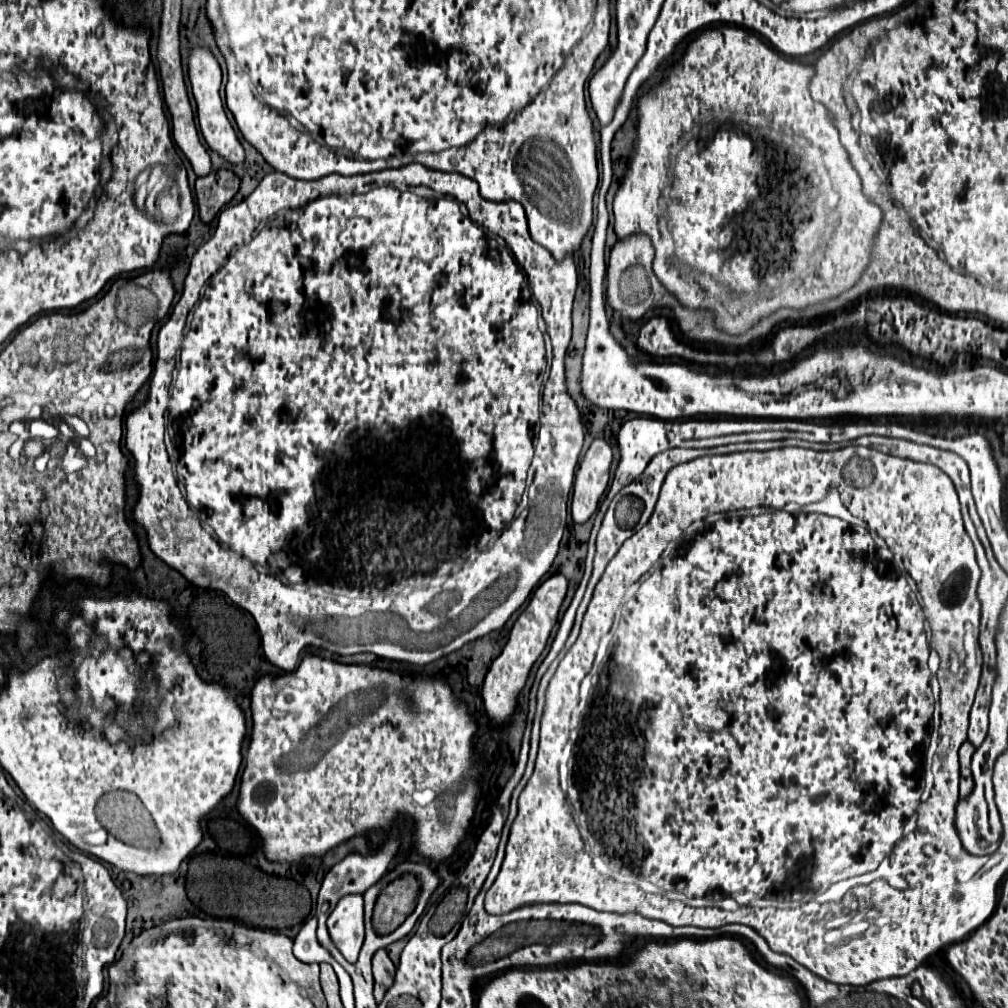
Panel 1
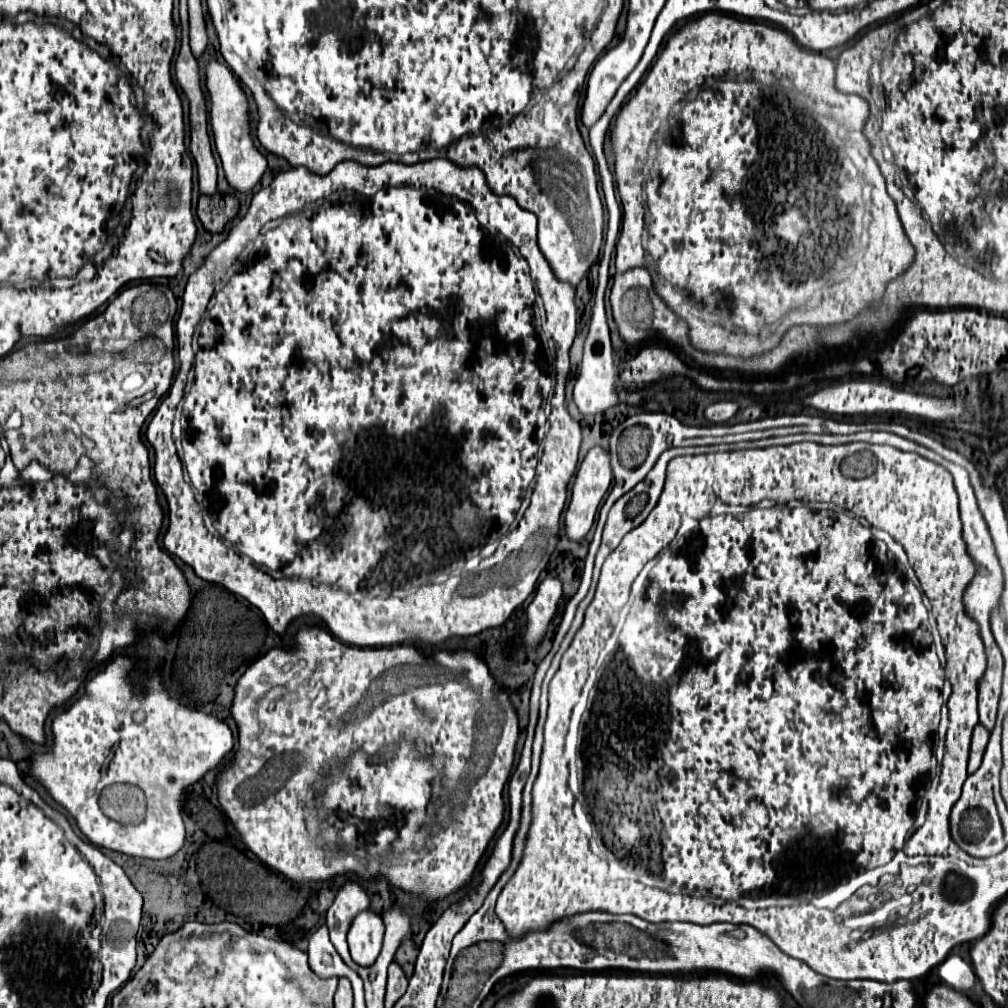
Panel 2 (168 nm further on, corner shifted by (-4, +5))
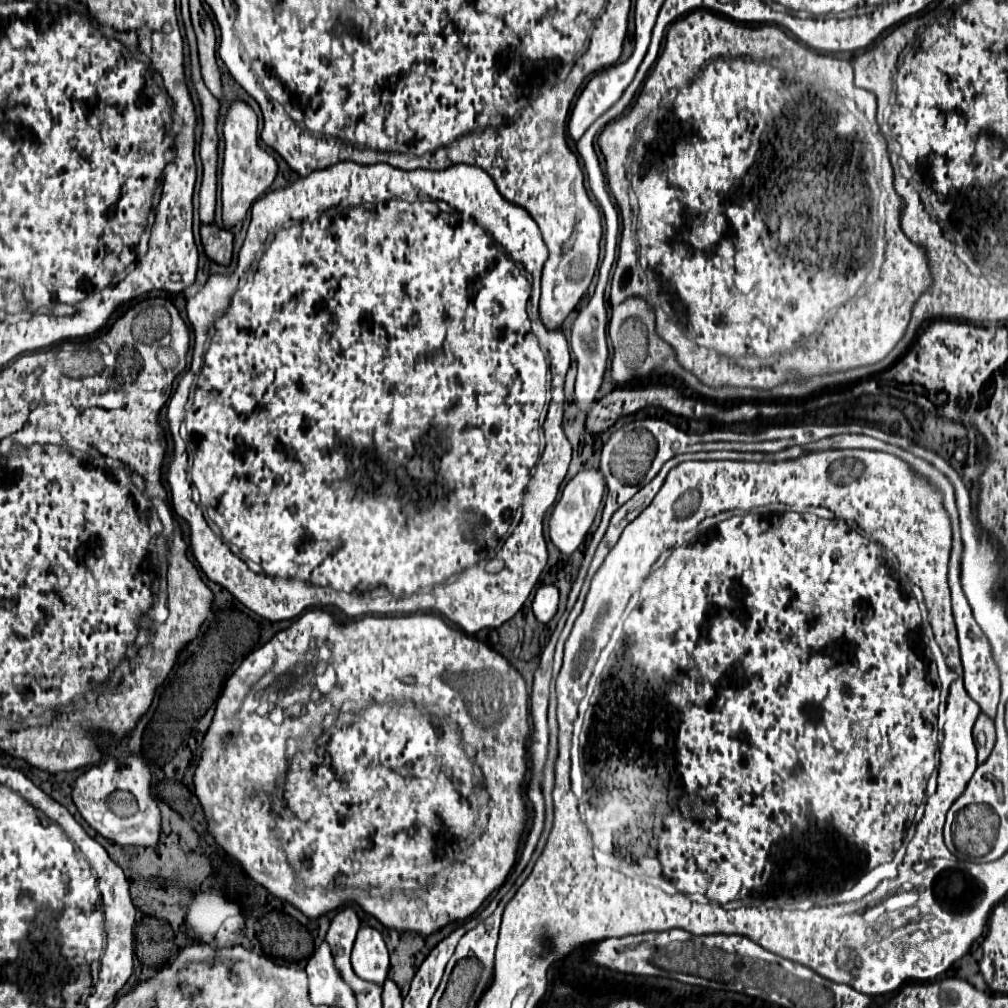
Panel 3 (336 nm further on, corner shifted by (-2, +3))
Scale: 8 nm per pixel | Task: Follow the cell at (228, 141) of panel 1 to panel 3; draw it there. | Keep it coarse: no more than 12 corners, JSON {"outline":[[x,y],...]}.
{"outline":[[229,101],[223,123],[223,221],[245,217],[277,175],[257,115]]}

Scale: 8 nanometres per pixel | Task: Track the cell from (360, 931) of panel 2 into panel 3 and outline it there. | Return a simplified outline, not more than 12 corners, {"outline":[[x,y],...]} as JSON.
{"outline":[[361,927],[353,971],[383,985],[389,953],[381,933]]}

